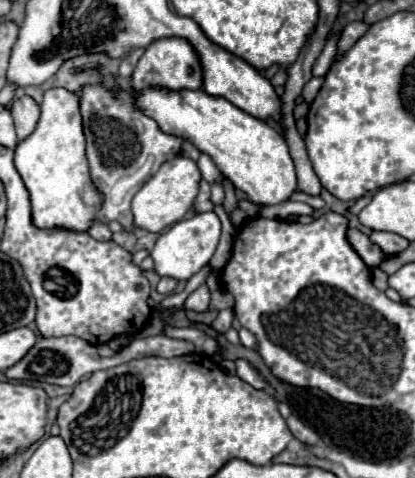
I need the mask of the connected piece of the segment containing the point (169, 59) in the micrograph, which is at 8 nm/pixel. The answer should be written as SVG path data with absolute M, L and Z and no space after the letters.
M161 38L155 40L145 54L141 56L133 76L131 86L135 92L147 90L147 88L165 88L171 92L179 90L199 90L201 88L201 64L199 56L195 54L193 46L183 38Z

